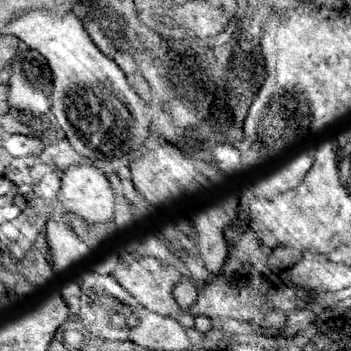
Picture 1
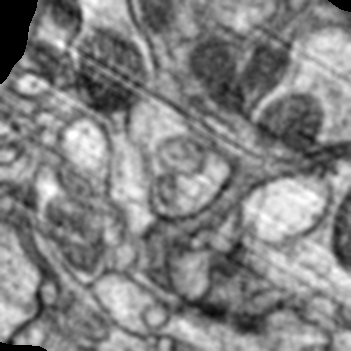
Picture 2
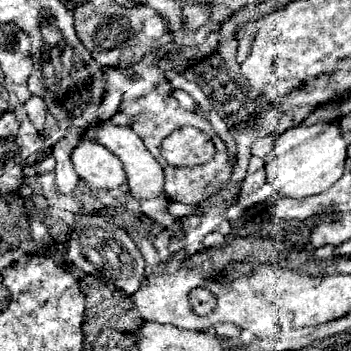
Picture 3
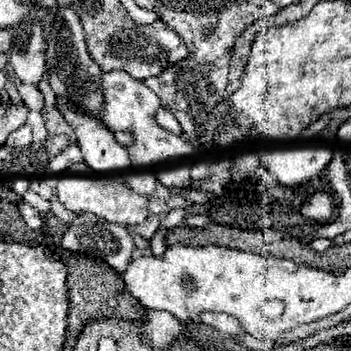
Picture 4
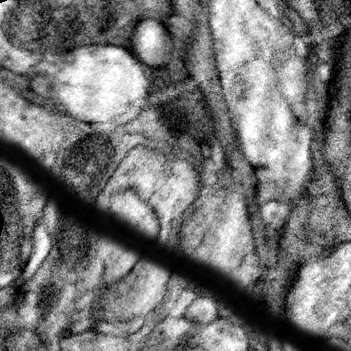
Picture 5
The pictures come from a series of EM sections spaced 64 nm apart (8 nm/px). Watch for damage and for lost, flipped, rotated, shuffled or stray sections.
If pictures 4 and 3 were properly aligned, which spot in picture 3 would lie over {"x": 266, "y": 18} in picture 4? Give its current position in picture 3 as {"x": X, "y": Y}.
{"x": 255, "y": 10}

